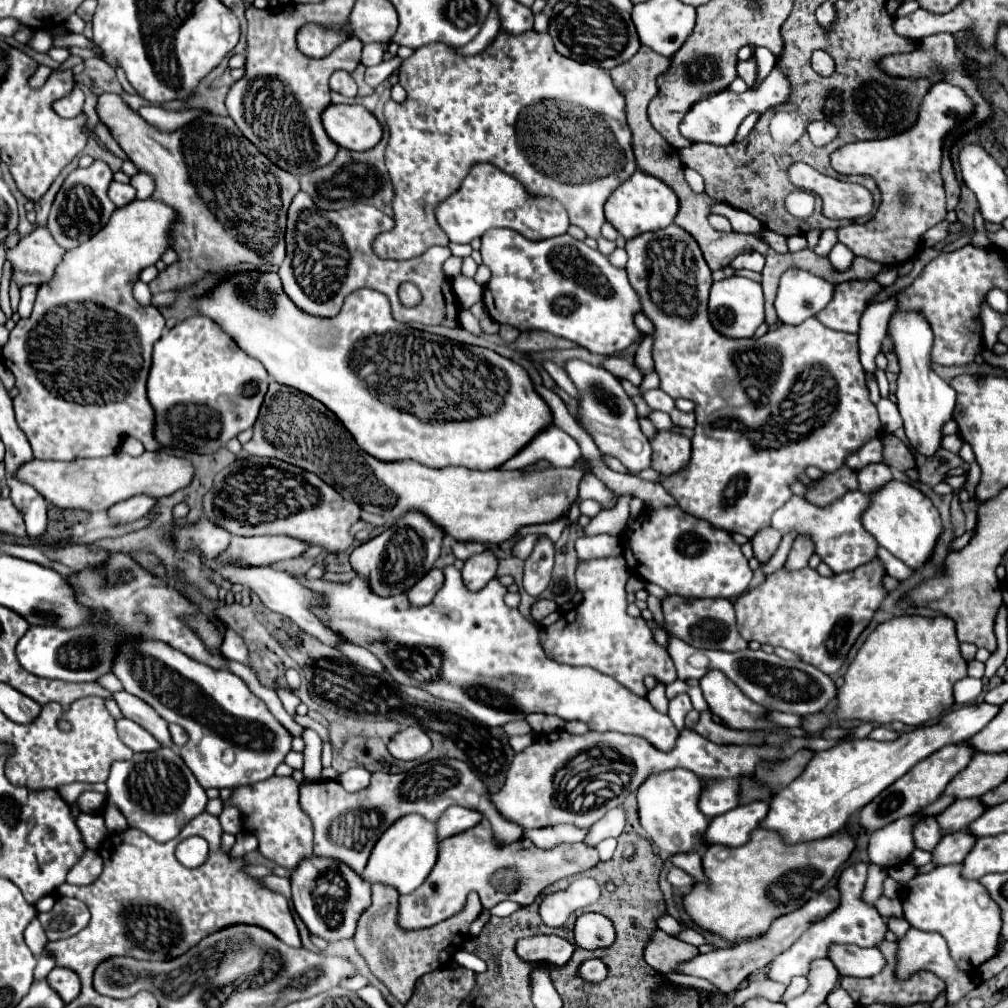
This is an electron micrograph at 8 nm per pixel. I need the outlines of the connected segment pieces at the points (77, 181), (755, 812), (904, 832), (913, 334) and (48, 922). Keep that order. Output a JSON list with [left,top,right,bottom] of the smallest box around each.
[[47,161,117,249],[703,801,769,847],[869,815,919,867],[889,311,955,457],[39,897,89,941]]

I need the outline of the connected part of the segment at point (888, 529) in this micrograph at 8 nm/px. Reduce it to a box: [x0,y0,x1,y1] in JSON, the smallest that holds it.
[861,481,941,569]

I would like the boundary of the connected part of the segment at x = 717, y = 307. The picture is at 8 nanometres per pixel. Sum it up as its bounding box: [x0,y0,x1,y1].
[709,275,765,339]

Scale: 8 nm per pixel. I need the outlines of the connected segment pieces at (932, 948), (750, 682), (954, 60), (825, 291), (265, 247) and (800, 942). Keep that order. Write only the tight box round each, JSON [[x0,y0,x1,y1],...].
[[895,929,975,1005],[669,639,837,715],[881,33,995,123],[775,269,835,325],[97,93,299,293],[767,863,887,985]]

